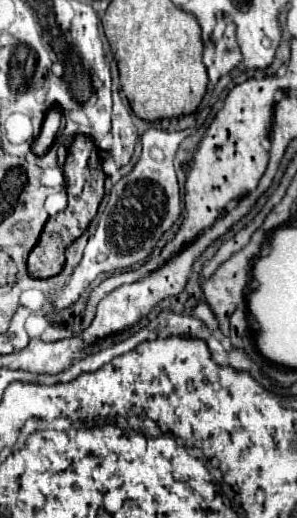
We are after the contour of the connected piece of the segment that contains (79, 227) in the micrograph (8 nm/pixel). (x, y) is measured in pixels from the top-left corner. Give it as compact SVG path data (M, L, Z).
M86 135L74 137L74 141L68 149L66 163L64 163L64 179L66 179L66 191L68 191L68 207L48 219L48 223L40 235L40 241L36 243L36 247L32 249L32 253L28 257L28 273L34 279L48 279L62 271L66 247L88 229L88 225L94 219L98 205L104 197L106 175L102 171L102 157L90 137L86 137Z

